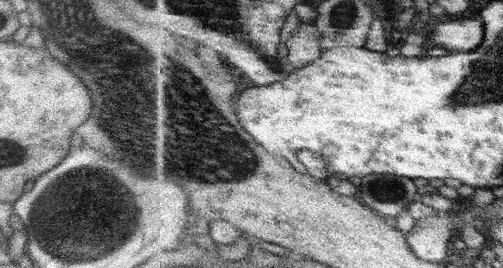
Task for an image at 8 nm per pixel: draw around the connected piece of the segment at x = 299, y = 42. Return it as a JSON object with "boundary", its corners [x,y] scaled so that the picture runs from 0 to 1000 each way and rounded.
{"boundary":[[[598,82],[571,168],[575,228],[588,261],[618,246],[642,205],[640,119],[628,82]]]}

